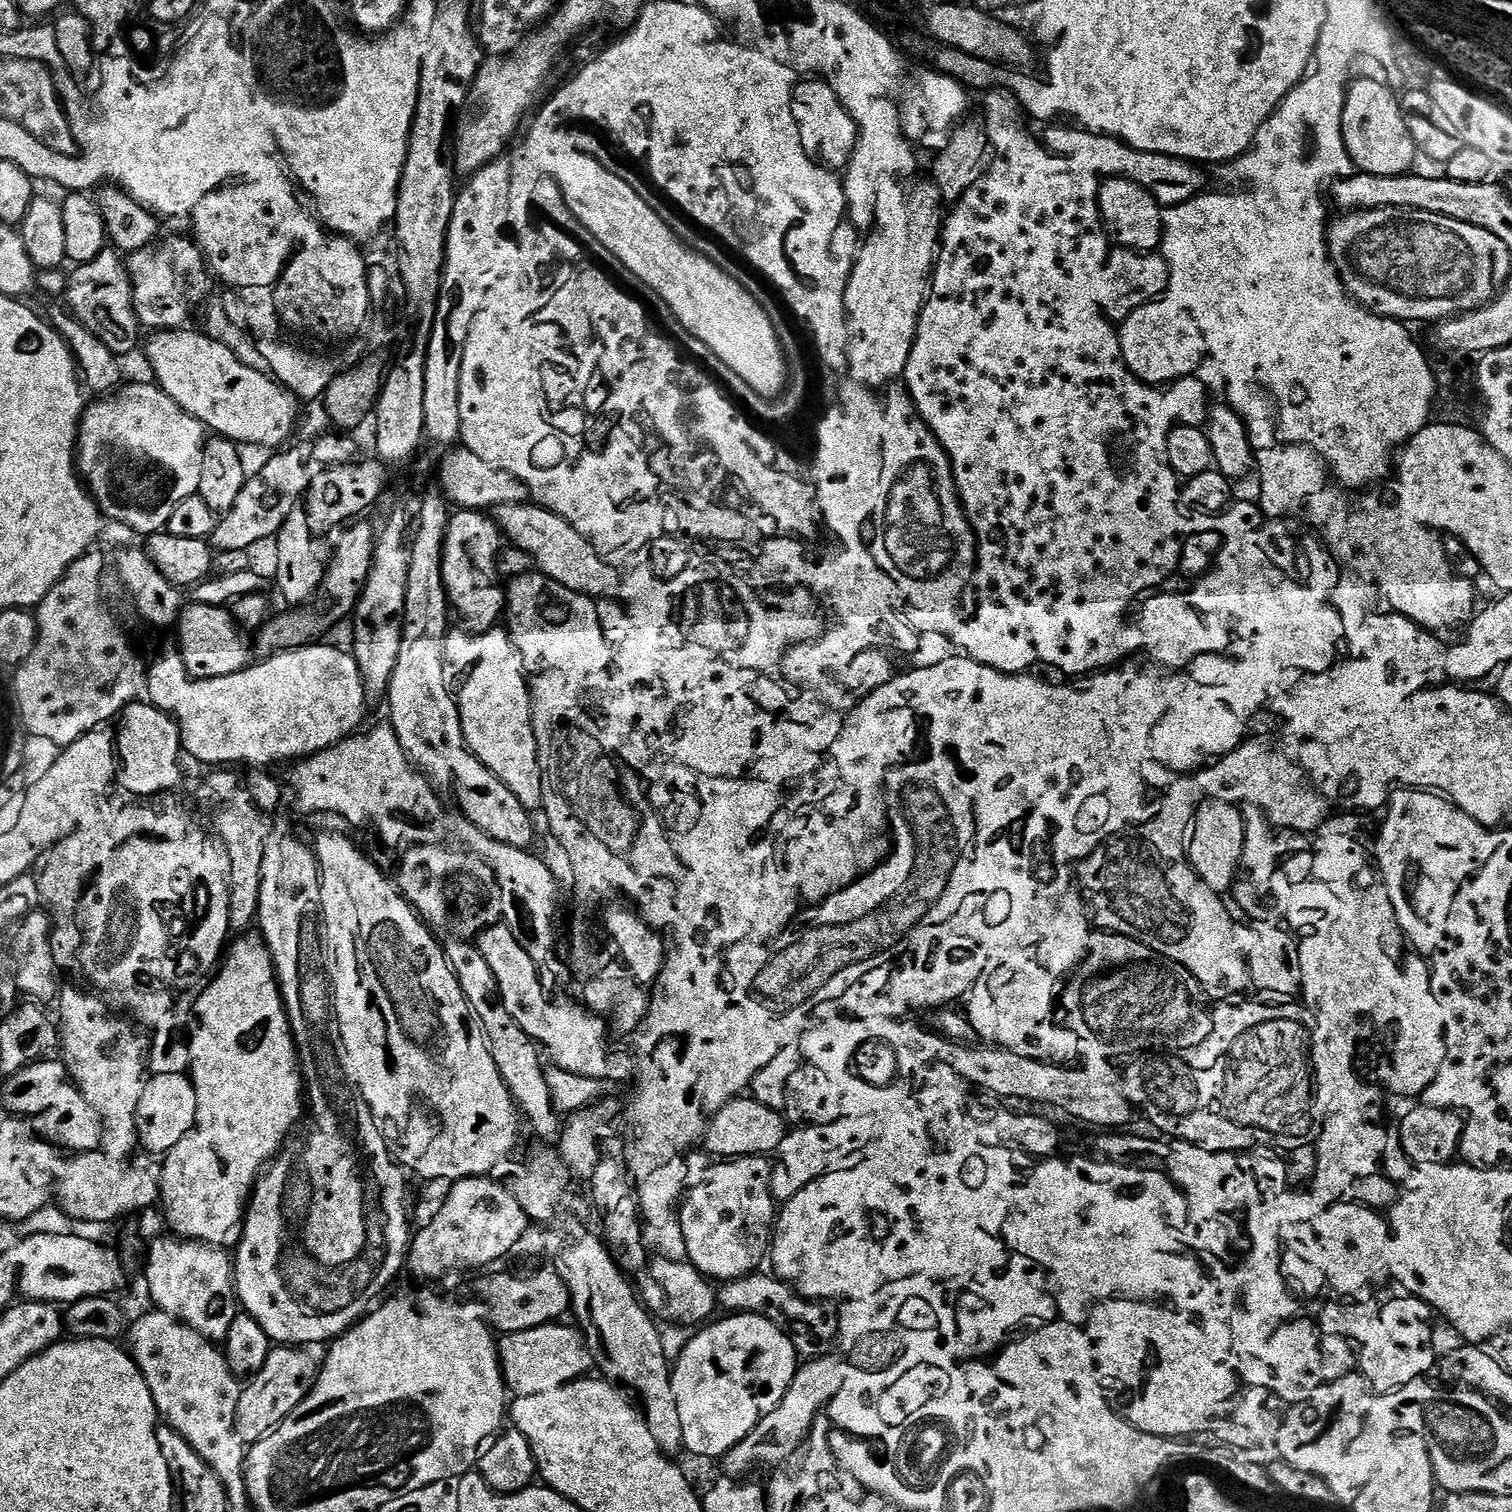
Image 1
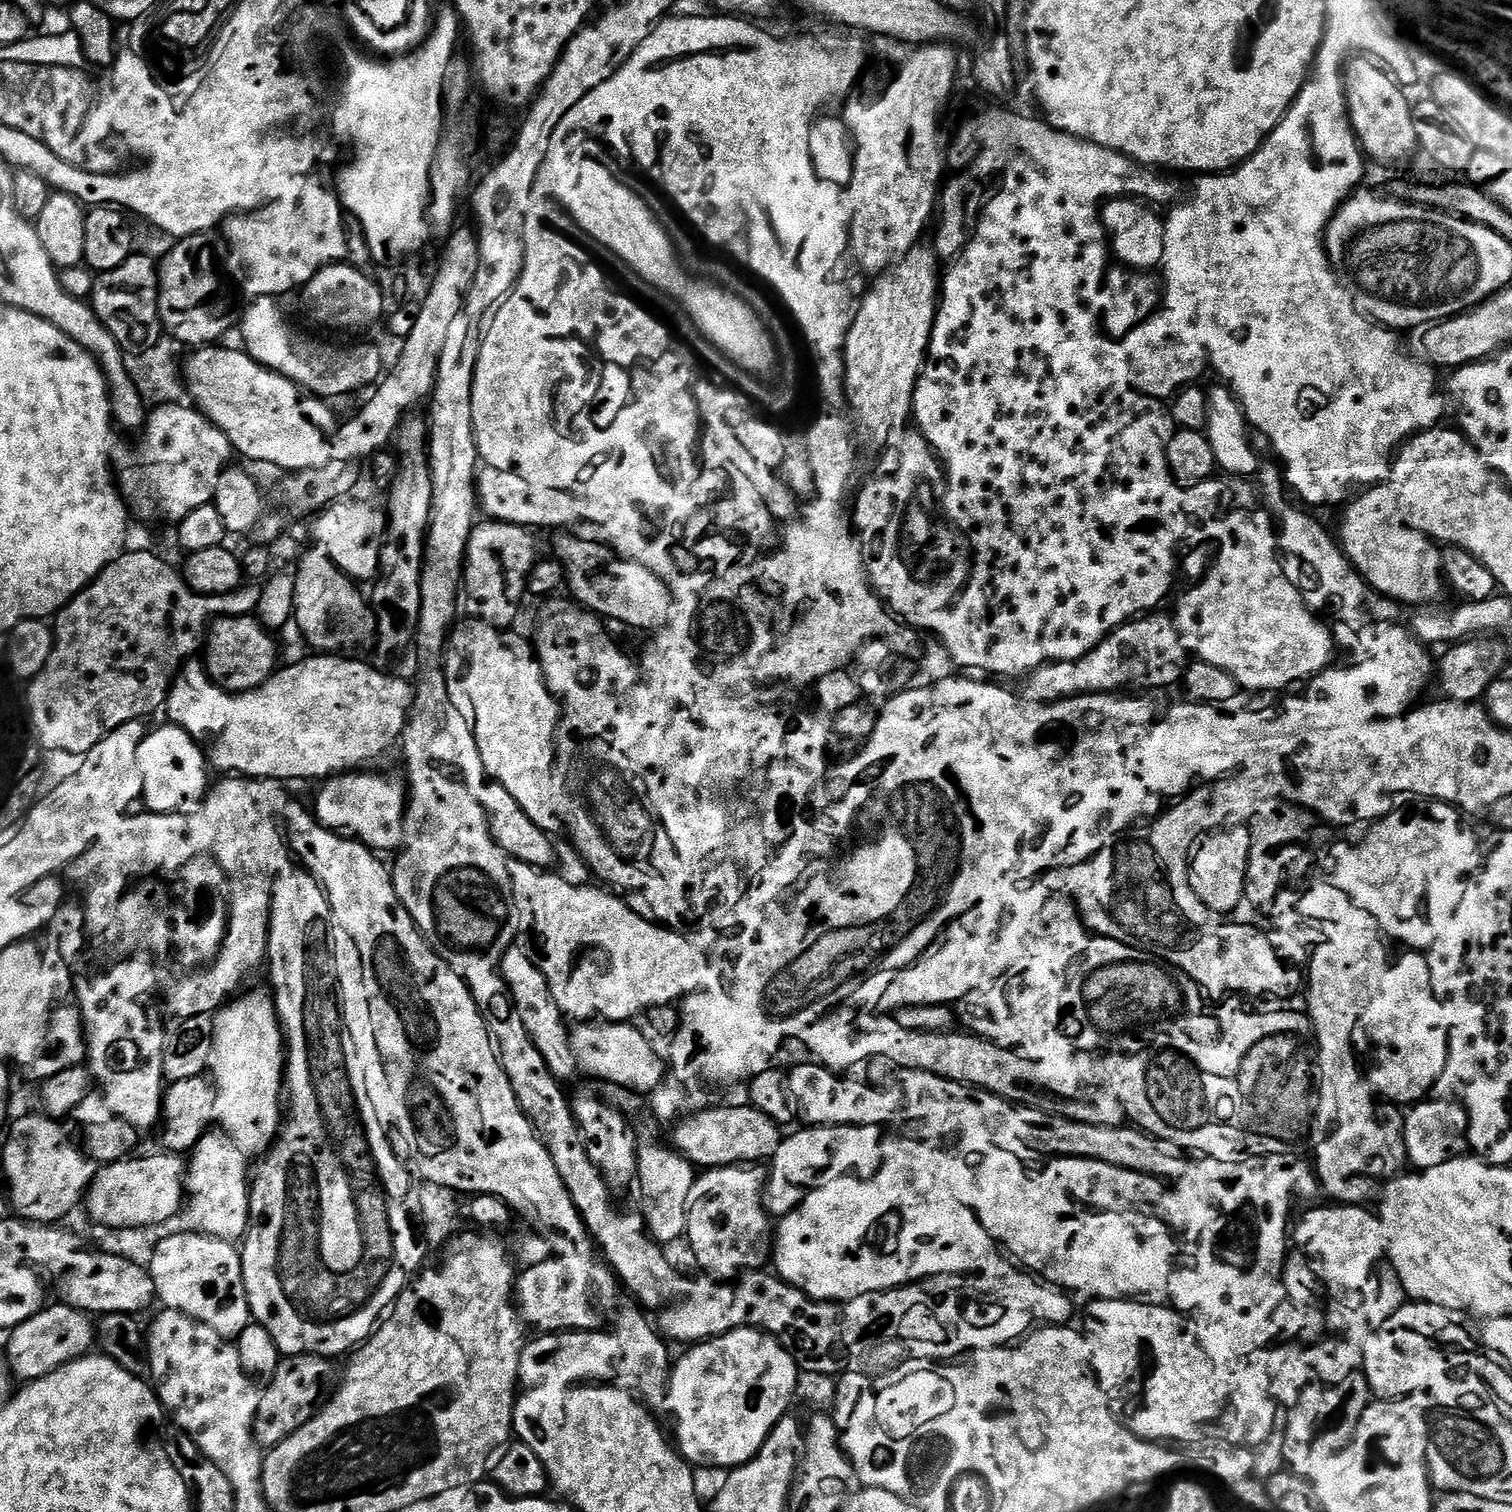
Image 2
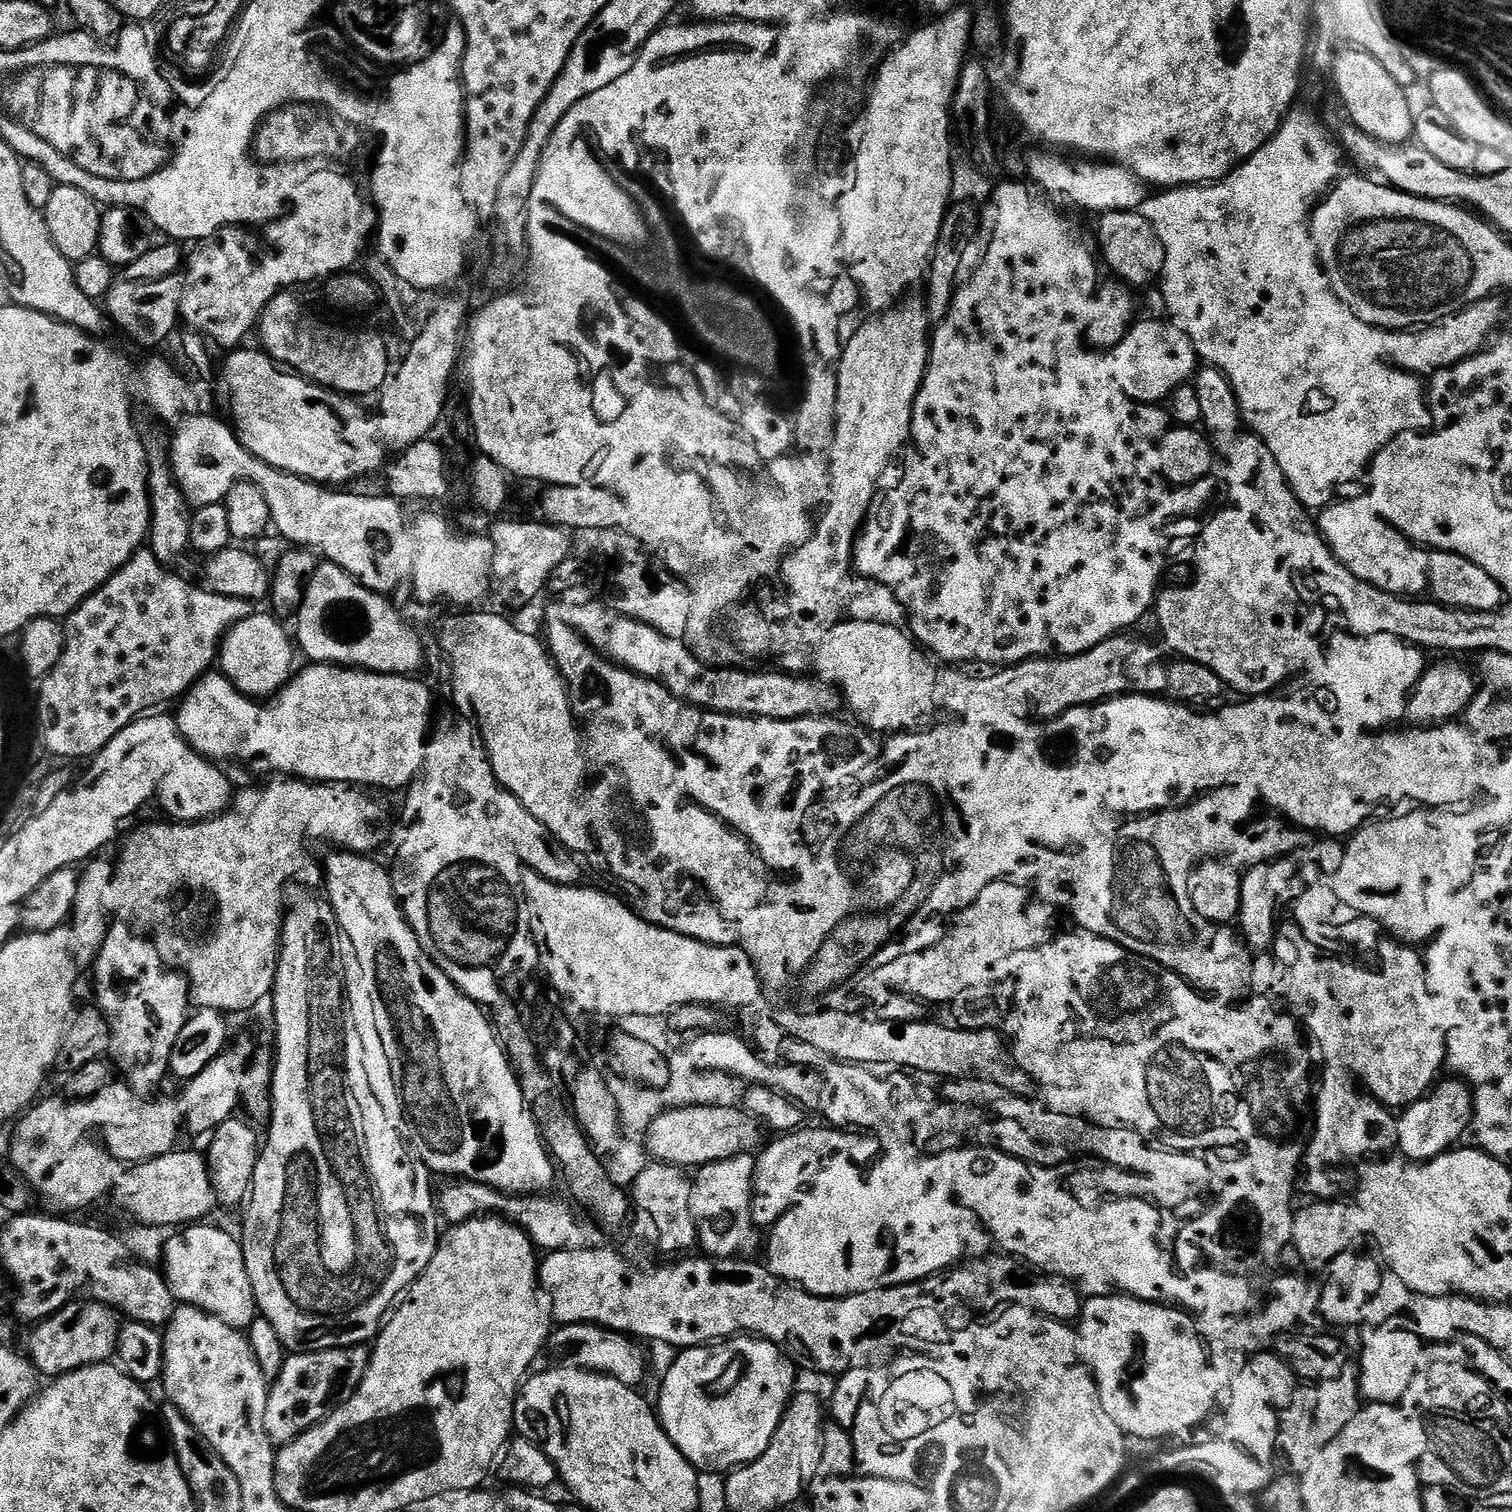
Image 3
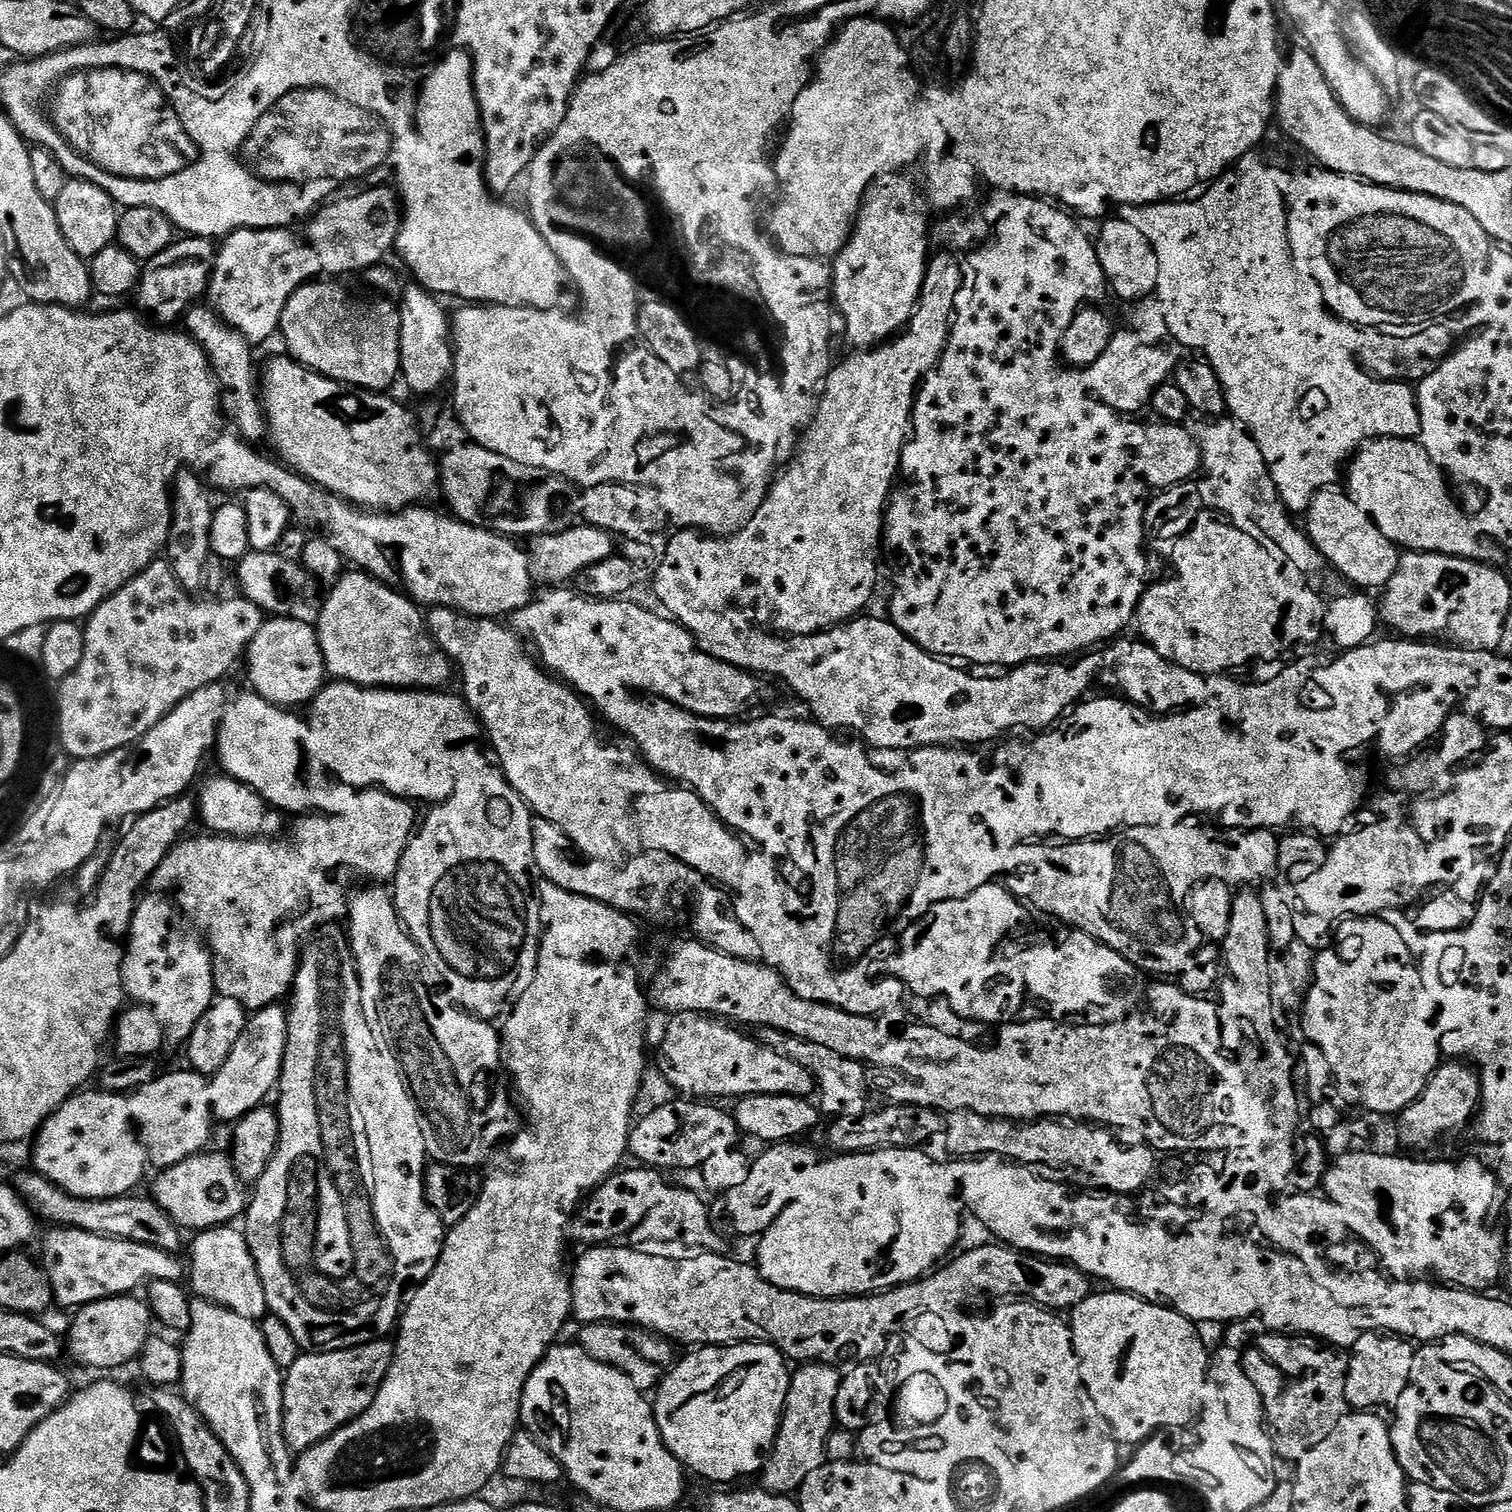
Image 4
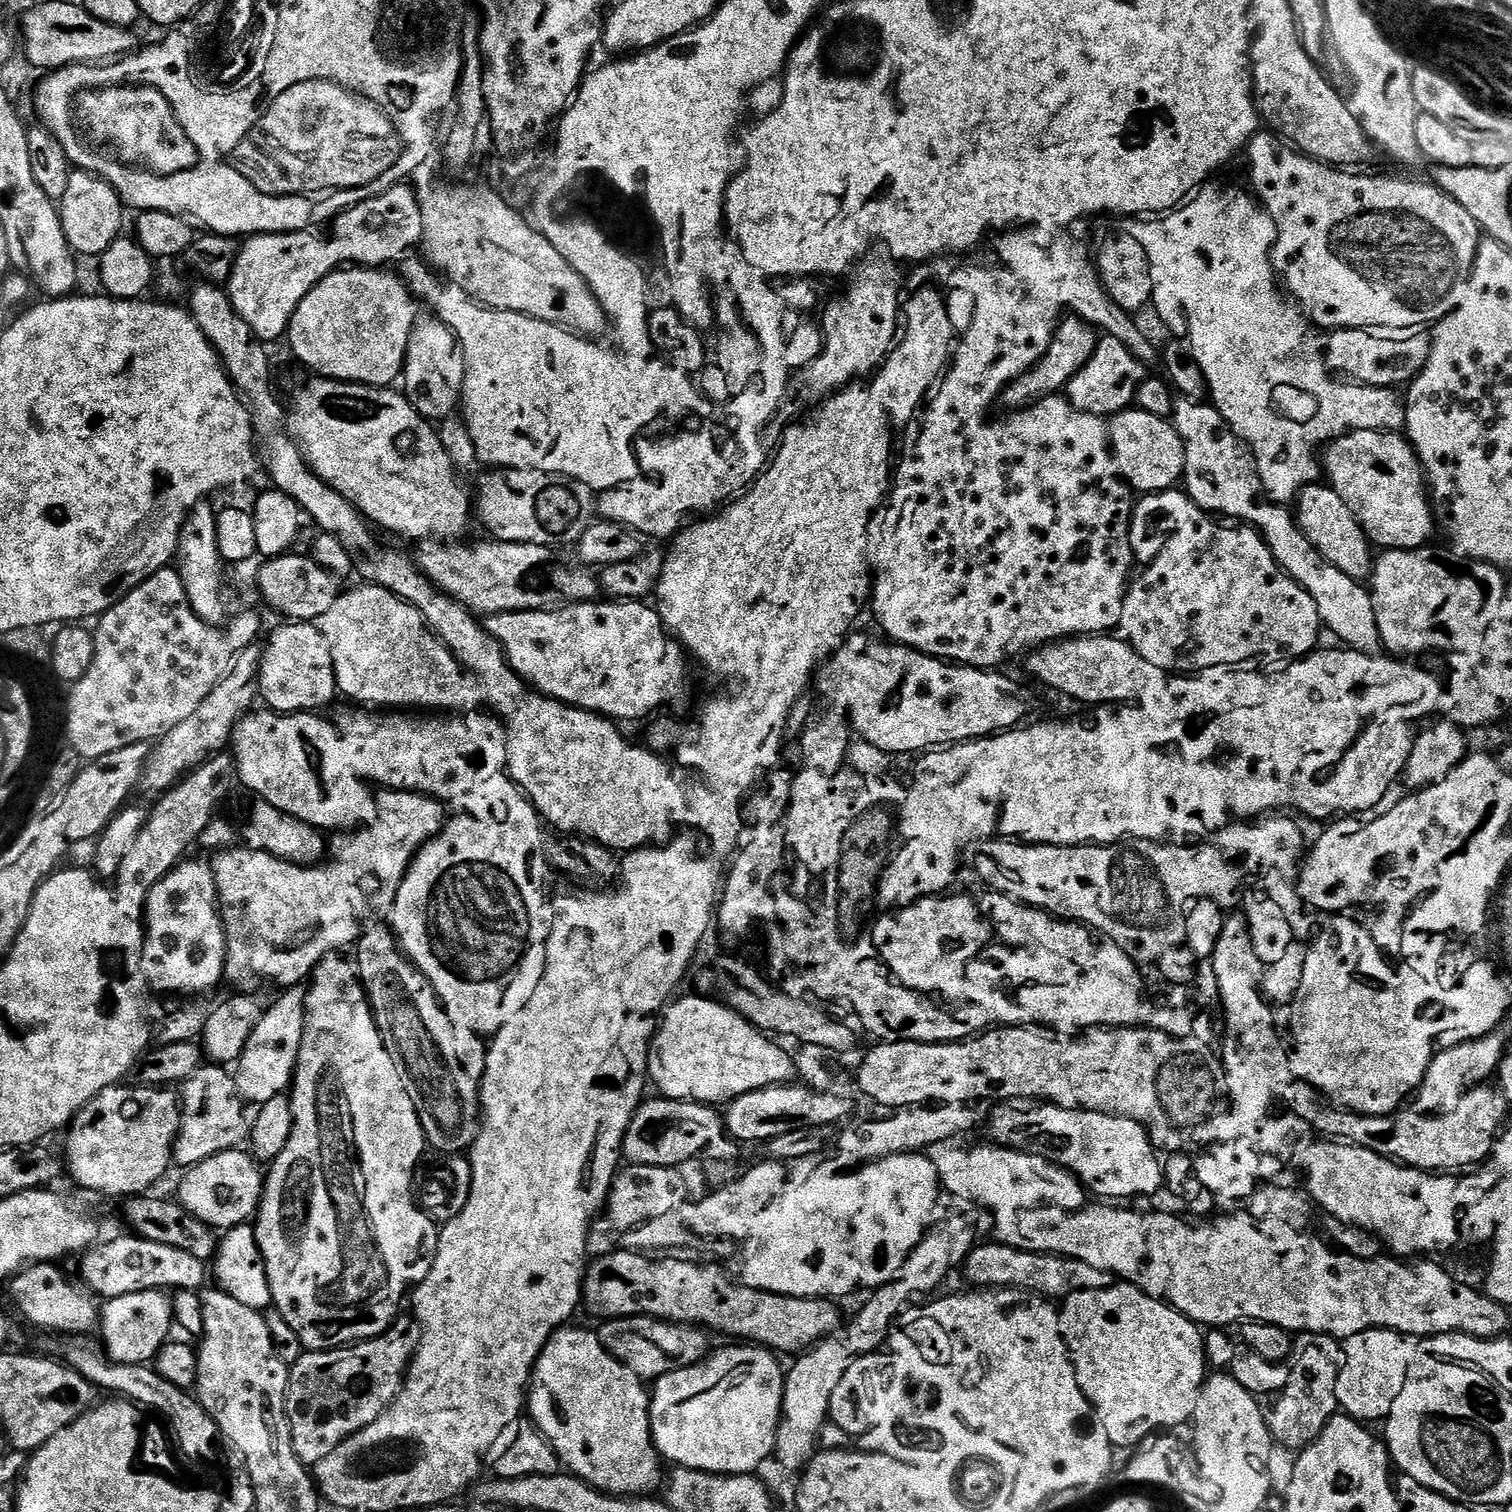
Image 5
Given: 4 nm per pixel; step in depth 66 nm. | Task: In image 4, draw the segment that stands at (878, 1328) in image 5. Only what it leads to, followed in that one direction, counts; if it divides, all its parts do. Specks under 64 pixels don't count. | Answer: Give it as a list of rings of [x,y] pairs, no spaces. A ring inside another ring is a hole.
[[[808,1362],[799,1368],[789,1379],[783,1418],[760,1474],[761,1487],[776,1495],[795,1493],[809,1473],[826,1462],[826,1442],[836,1424],[835,1406],[843,1375],[826,1362]]]

